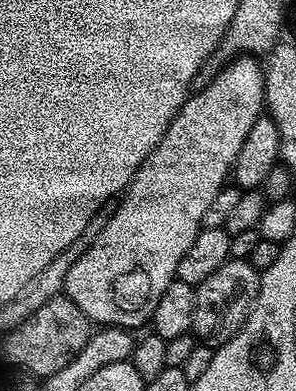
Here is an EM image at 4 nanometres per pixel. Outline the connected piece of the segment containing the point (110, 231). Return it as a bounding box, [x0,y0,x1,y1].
[62,55,264,329]

